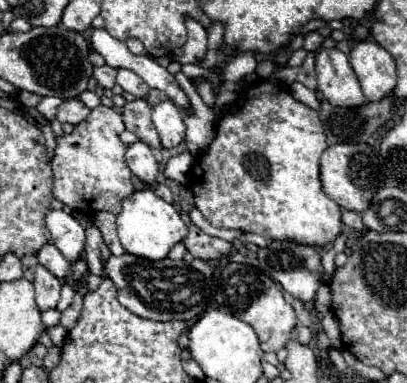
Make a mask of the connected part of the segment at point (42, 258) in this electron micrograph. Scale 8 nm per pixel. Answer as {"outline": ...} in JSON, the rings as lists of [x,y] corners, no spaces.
{"outline":[[[46,244],[40,252],[38,252],[38,262],[48,268],[58,280],[64,280],[70,272],[70,262],[60,254],[60,250],[54,244]]]}

